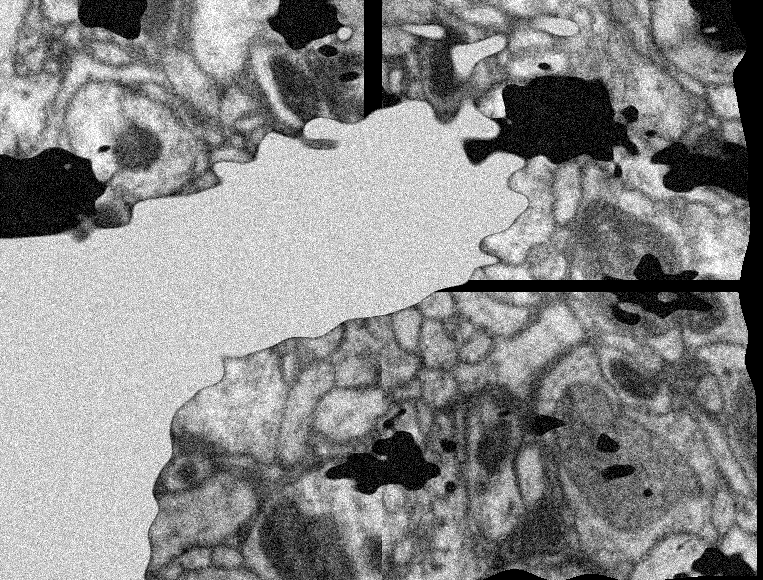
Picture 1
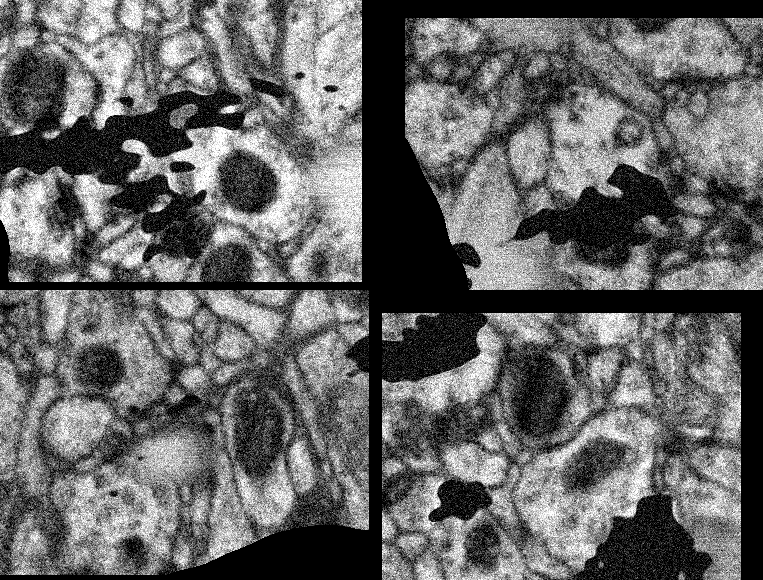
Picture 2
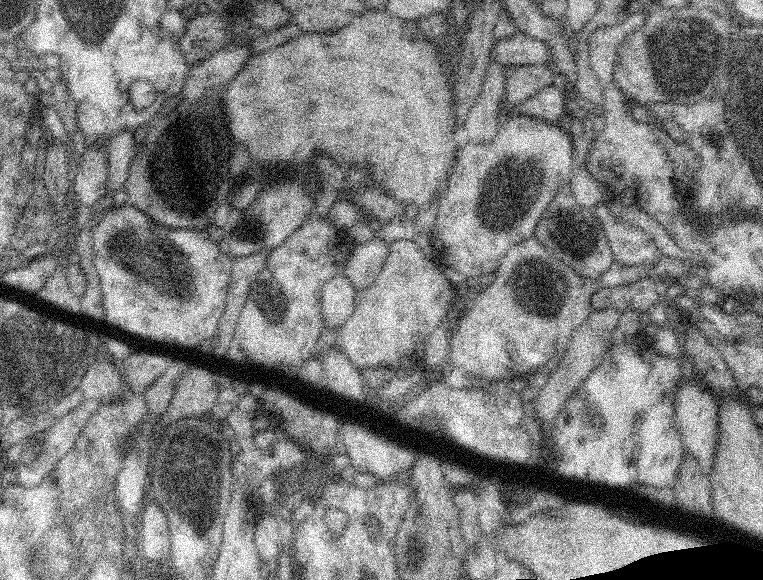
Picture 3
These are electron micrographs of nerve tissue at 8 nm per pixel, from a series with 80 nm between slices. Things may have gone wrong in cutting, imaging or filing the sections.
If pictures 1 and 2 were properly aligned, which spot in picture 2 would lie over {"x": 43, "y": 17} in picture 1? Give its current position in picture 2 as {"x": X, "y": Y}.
{"x": 146, "y": 71}

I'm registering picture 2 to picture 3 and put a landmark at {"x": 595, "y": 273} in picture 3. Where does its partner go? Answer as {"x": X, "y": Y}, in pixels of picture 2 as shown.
{"x": 168, "y": 269}

